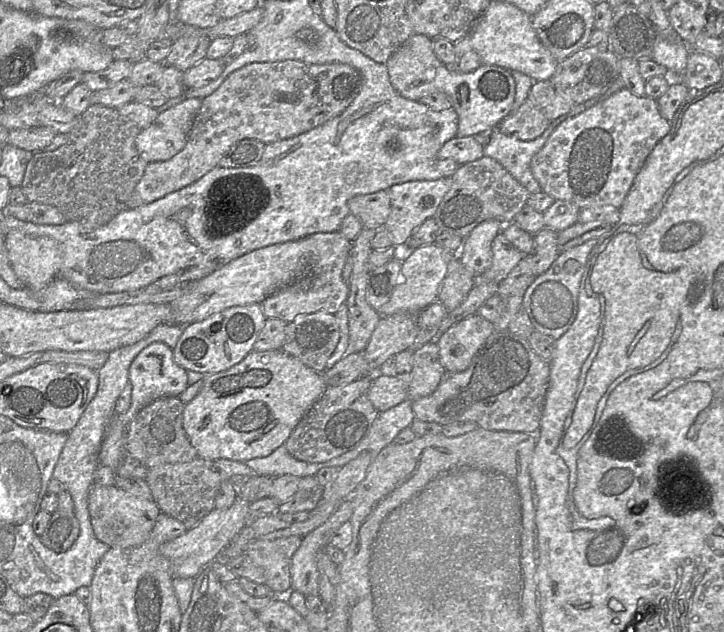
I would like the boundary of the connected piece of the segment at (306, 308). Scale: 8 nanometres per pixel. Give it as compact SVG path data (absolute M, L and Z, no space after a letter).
M339 231L315 233L302 239L303 267L298 277L288 286L268 296L261 307L266 319L275 318L286 323L315 312L334 315L346 303L349 287L342 278L342 271L351 244Z

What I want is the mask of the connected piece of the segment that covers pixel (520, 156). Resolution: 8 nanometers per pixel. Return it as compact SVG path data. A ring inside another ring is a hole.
M621 80L621 82L618 81L615 85L610 86L609 89L602 95L596 96L584 103L581 103L576 107L573 107L573 109L571 109L568 113L564 114L561 118L558 117L557 119L552 120L549 126L543 132L543 134L534 140L524 141L510 137L508 135L503 134L497 127L495 127L487 134L487 139L484 145L484 156L491 157L498 161L518 182L520 182L529 191L530 194L538 193L542 191L542 189L532 174L530 166L531 160L533 156L538 153L540 149L544 146L547 139L555 130L555 128L563 121L577 116L585 110L589 109L590 107L594 106L595 104L604 101L612 94L621 90L623 87L623 80Z

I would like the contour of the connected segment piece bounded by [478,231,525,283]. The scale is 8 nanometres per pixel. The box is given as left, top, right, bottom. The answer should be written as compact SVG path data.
M501 231L492 243L492 264L478 280L499 283L524 257Z

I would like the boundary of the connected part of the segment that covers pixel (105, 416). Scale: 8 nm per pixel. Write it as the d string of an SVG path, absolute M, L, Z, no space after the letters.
M160 324L140 341L109 352L106 362L97 372L98 389L96 394L80 416L74 428L68 432L68 438L52 473L52 478L61 481L68 492L73 491L73 488L75 488L75 481L72 475L75 473L80 475L83 464L90 466L92 461L99 463L100 446L107 426L115 414L116 401L129 382L129 368L132 361L144 348L154 342L162 342L171 349L174 349L182 333L183 327L179 325Z

